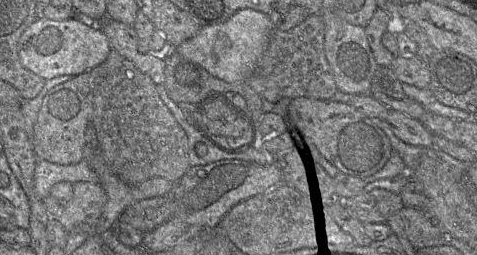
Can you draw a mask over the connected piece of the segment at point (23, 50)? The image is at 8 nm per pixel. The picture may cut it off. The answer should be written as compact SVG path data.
M80 17L65 20L37 18L18 41L18 55L23 67L46 80L61 75L77 76L93 69L106 60L111 50L101 28Z

